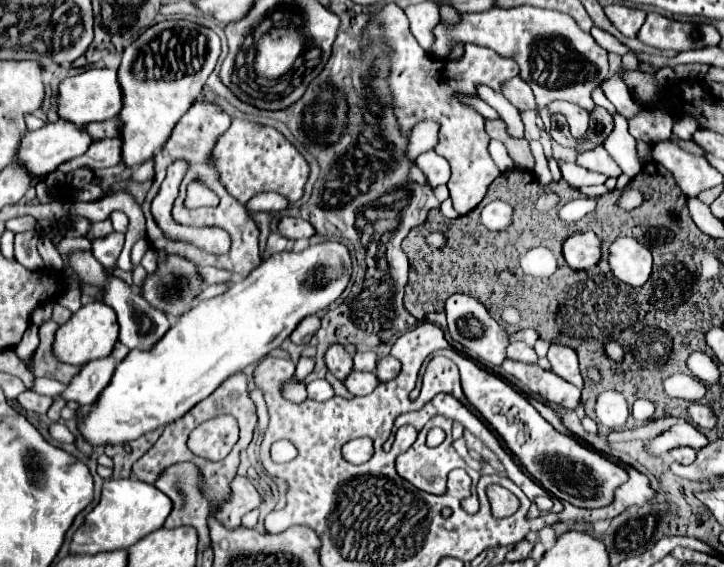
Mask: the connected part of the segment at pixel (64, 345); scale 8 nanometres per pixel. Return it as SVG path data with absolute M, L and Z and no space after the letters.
M94 301L94 303L82 305L80 311L76 311L66 325L58 327L58 331L54 335L54 343L52 343L52 353L62 363L82 367L94 359L102 359L102 357L110 355L110 351L116 343L116 337L118 337L116 313L110 307L106 307L102 301Z

